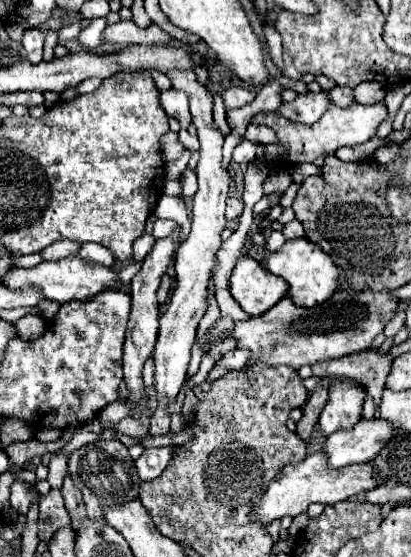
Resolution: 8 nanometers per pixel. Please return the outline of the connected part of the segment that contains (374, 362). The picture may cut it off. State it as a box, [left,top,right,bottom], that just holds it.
[312,349,390,405]

